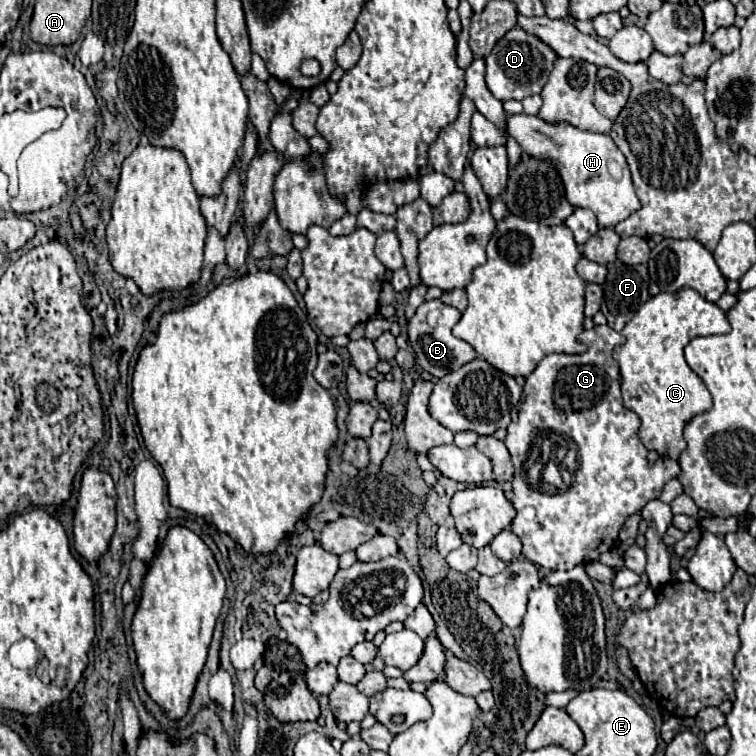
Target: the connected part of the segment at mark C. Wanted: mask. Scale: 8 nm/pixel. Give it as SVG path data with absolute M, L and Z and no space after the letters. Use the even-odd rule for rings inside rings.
M690 287L650 297L626 323L622 329L626 343L614 349L614 359L620 365L624 405L642 419L638 435L648 449L670 459L680 457L684 451L684 425L694 415L712 407L712 395L702 379L688 367L682 349L694 337L722 335L728 331L730 323L726 313Z

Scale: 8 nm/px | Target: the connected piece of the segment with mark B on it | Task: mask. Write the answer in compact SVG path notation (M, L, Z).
M434 299L434 301L424 301L418 307L412 321L408 323L408 335L410 335L408 341L416 353L416 361L422 369L430 371L434 377L444 377L444 375L460 369L464 363L478 357L470 343L456 339L452 335L452 327L460 321L460 317L462 317L462 313L458 309L452 309L452 307L444 305L440 299Z

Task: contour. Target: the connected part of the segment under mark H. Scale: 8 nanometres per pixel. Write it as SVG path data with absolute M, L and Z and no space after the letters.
M508 115L506 131L520 147L532 157L552 159L566 187L566 197L574 207L586 207L596 213L598 227L614 227L640 209L640 201L634 193L628 163L620 149L608 135L572 129L570 125L548 125L534 115Z

